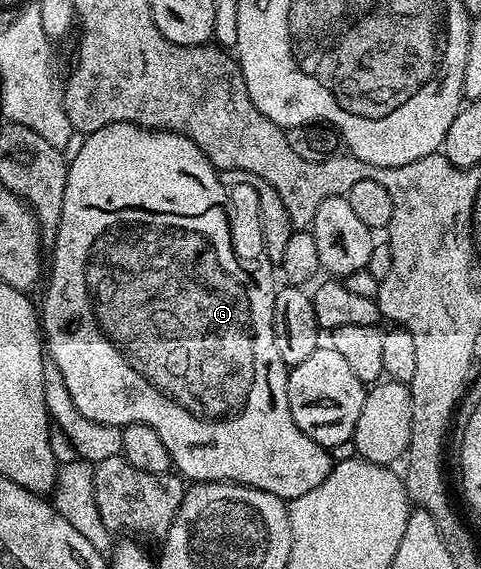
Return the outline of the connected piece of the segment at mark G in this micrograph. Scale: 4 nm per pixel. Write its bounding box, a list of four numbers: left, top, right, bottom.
[39,122,334,500]

